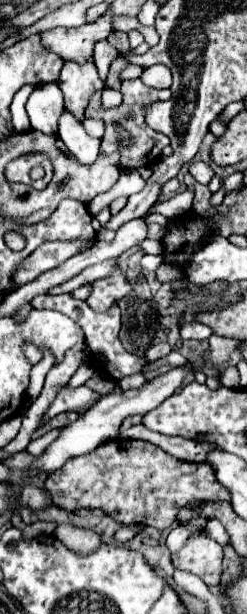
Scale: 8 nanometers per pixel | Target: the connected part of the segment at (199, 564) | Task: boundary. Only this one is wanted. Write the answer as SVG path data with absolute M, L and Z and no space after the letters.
M205 531L193 533L183 549L171 553L171 563L175 565L175 569L195 573L209 587L215 587L219 583L221 561L223 561L223 547L211 537L207 537Z

